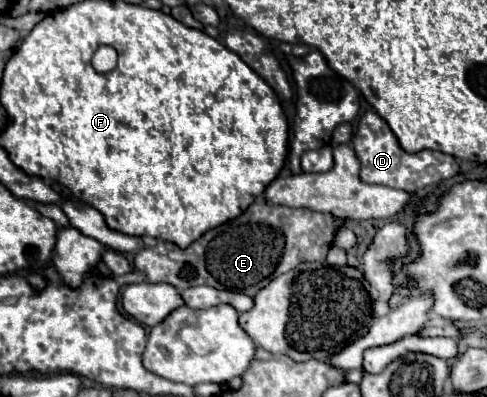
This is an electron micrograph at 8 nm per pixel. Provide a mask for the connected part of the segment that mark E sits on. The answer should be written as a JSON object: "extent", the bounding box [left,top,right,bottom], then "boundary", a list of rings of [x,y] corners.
{"extent":[134,196,346,296],"boundary":[[[260,196],[244,214],[208,230],[186,250],[170,242],[160,242],[154,248],[140,250],[134,256],[134,268],[146,274],[148,282],[166,282],[178,290],[206,284],[216,290],[254,296],[270,280],[292,270],[300,262],[324,262],[338,228],[344,224],[346,220],[332,214],[276,206]]]}

